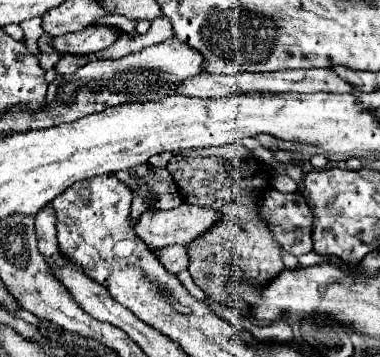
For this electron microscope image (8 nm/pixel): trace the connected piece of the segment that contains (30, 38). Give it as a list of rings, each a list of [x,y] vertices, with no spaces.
[[[35,17],[20,23],[20,26],[31,26],[31,30],[30,27],[23,28],[25,34],[24,44],[28,52],[35,56],[41,56],[41,50],[39,50],[37,45],[39,37],[44,33],[41,28],[41,18],[42,17]]]

